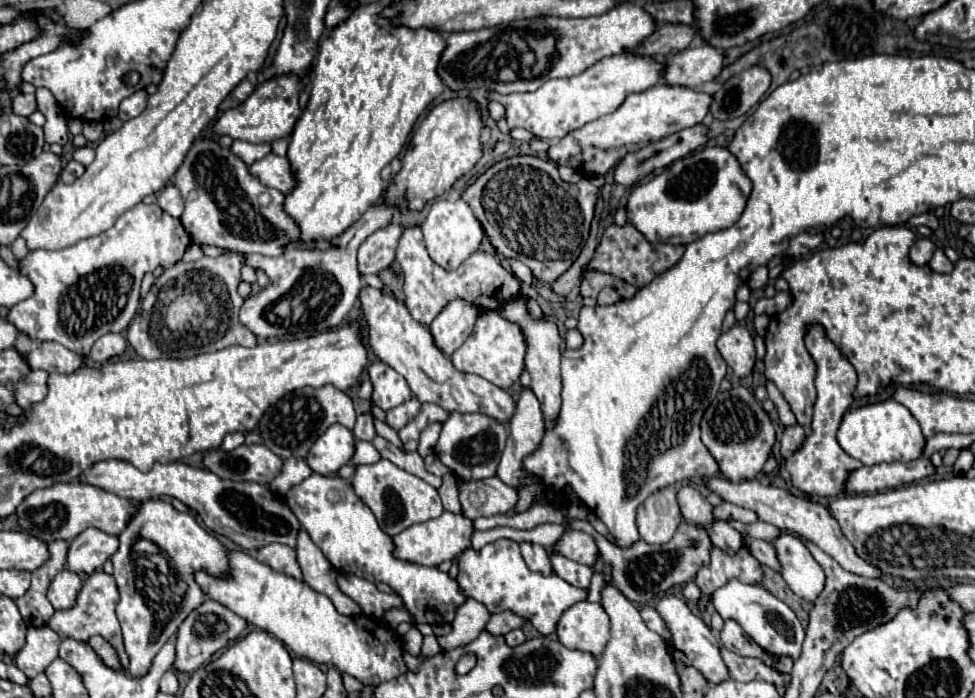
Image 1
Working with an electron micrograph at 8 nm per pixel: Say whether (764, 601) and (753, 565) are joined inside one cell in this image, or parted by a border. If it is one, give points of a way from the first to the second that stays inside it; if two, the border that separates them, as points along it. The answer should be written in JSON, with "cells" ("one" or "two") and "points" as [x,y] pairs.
{"cells":"two","points":[[710,600],[712,592],[731,579],[738,579],[746,584],[760,584]]}

